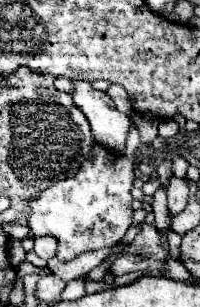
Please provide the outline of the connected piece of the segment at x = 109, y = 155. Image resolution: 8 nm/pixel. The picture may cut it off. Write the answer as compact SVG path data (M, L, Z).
M96 144L92 148L92 156L82 164L80 172L74 178L66 178L52 184L36 200L30 202L32 214L28 226L36 236L54 236L58 240L56 258L60 262L70 262L82 252L112 248L122 240L124 232L132 224L132 194L130 194L132 182L134 182L134 156L114 154L108 148Z

